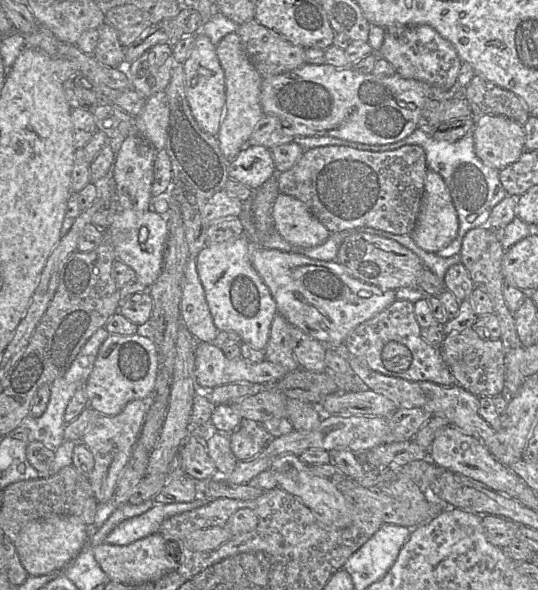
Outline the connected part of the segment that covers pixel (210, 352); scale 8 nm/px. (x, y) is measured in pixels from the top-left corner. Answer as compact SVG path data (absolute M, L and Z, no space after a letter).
M197 342L194 353L195 383L203 392L240 381L275 382L288 373L282 366L267 360L253 363L241 356L229 360L220 348L208 342Z

